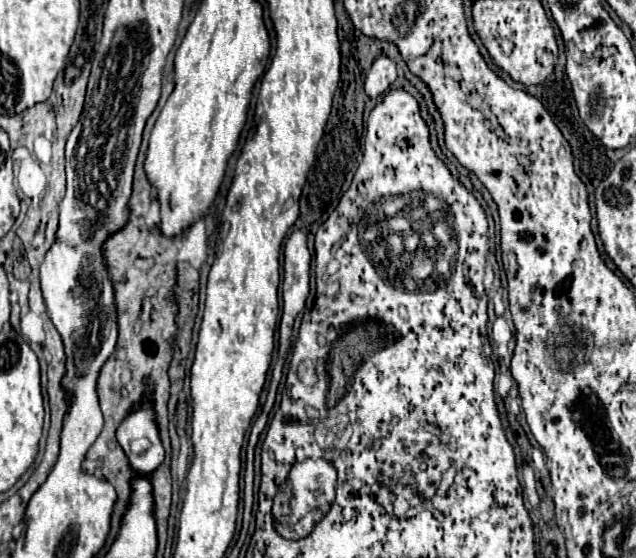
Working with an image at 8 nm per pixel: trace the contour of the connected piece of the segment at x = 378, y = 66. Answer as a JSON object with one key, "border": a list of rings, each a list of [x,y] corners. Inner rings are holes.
{"border":[[[378,57],[370,69],[370,73],[364,79],[364,89],[370,99],[380,97],[390,89],[390,85],[396,81],[396,65],[388,57]]]}

